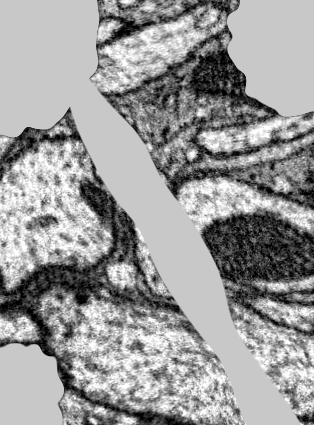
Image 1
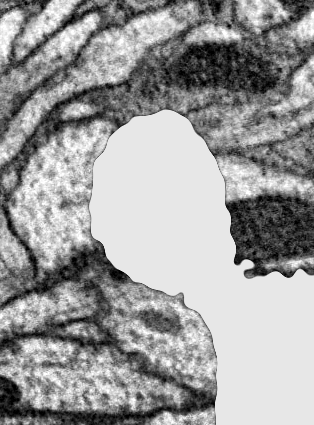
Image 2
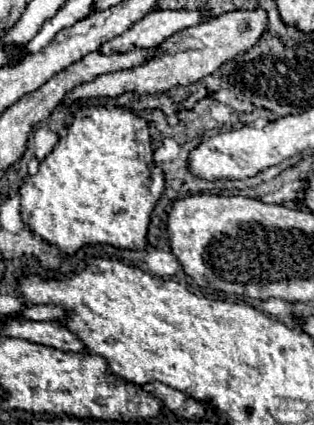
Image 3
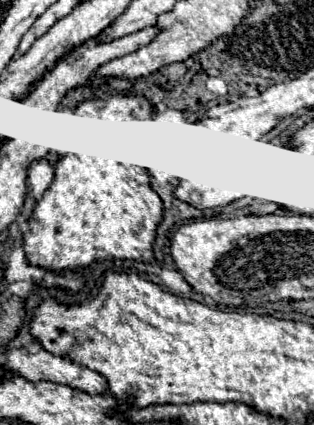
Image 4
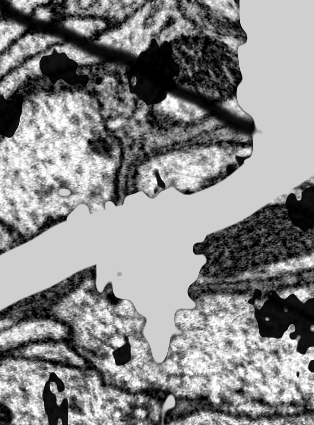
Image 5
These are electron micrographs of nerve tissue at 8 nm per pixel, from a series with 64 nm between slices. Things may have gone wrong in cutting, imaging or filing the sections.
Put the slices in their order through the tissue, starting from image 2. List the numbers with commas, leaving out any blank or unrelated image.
2, 1, 5, 3, 4

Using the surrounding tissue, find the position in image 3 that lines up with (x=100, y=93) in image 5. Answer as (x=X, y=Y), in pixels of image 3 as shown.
(x=148, y=122)

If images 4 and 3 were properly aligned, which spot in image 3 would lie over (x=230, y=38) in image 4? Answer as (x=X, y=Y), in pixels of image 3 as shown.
(x=246, y=64)

